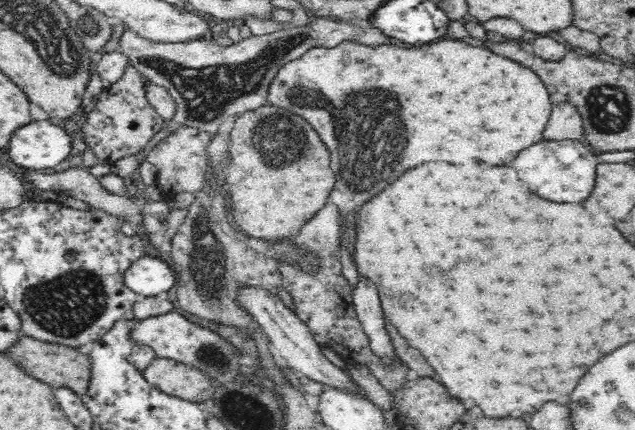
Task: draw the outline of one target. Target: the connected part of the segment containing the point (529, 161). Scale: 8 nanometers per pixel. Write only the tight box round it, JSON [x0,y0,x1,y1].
[512,139,595,203]

